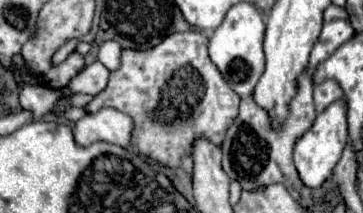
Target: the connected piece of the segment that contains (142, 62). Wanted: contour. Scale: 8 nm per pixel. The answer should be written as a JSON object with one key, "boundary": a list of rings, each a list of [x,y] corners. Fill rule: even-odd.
{"boundary":[[[184,31],[184,33],[172,33],[172,35],[168,35],[160,45],[156,45],[156,47],[150,49],[150,51],[132,51],[132,49],[122,51],[122,65],[120,65],[120,69],[118,69],[118,71],[112,71],[110,81],[108,81],[108,87],[106,87],[100,95],[96,95],[96,97],[86,105],[86,109],[88,109],[88,113],[96,113],[96,111],[102,109],[102,107],[112,107],[112,109],[118,109],[118,111],[130,115],[130,117],[134,119],[134,123],[136,123],[134,133],[132,133],[132,145],[136,145],[136,149],[138,149],[142,155],[148,155],[148,157],[160,161],[162,165],[178,167],[182,155],[192,153],[192,143],[194,143],[200,135],[206,135],[206,137],[208,137],[210,141],[214,141],[216,145],[220,145],[220,143],[224,141],[224,133],[226,133],[228,125],[230,125],[230,123],[234,121],[234,117],[238,115],[238,105],[240,105],[240,97],[228,87],[228,83],[224,81],[222,73],[216,69],[216,65],[214,65],[214,63],[210,61],[210,57],[208,57],[208,37],[206,37],[204,33],[200,33],[200,31]]]}

